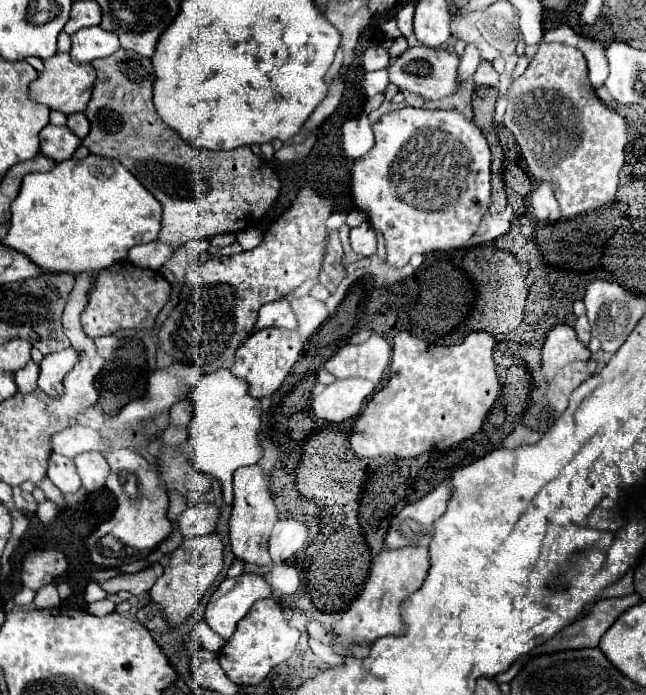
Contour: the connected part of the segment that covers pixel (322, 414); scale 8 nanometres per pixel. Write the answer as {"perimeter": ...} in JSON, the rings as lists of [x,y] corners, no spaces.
{"perimeter":[[[338,379],[312,399],[312,411],[320,419],[340,423],[350,417],[356,417],[362,409],[364,399],[372,391],[374,383],[366,379]]]}

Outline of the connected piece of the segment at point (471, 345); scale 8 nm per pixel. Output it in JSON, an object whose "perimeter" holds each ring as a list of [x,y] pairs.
{"perimeter":[[[398,331],[394,337],[390,369],[394,373],[388,385],[372,397],[372,401],[352,427],[350,445],[360,457],[394,455],[408,459],[430,451],[430,447],[436,451],[444,451],[464,439],[470,439],[482,429],[484,419],[488,417],[501,392],[494,360],[494,337],[486,331],[470,331],[462,337],[460,343],[454,345],[434,345],[418,339],[410,331]]]}

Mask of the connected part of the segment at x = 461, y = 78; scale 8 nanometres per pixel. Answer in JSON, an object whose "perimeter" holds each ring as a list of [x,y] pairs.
{"perimeter":[[[468,45],[466,51],[464,51],[464,55],[460,57],[460,65],[458,65],[458,83],[460,83],[460,85],[466,83],[466,81],[474,75],[478,63],[480,63],[480,53],[478,53],[478,49],[476,49],[474,45]]]}

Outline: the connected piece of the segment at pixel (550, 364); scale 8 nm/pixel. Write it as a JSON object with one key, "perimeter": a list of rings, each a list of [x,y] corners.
{"perimeter":[[[556,325],[548,331],[542,347],[542,371],[548,379],[554,377],[564,365],[586,359],[590,359],[590,351],[576,339],[576,331],[570,325]]]}

